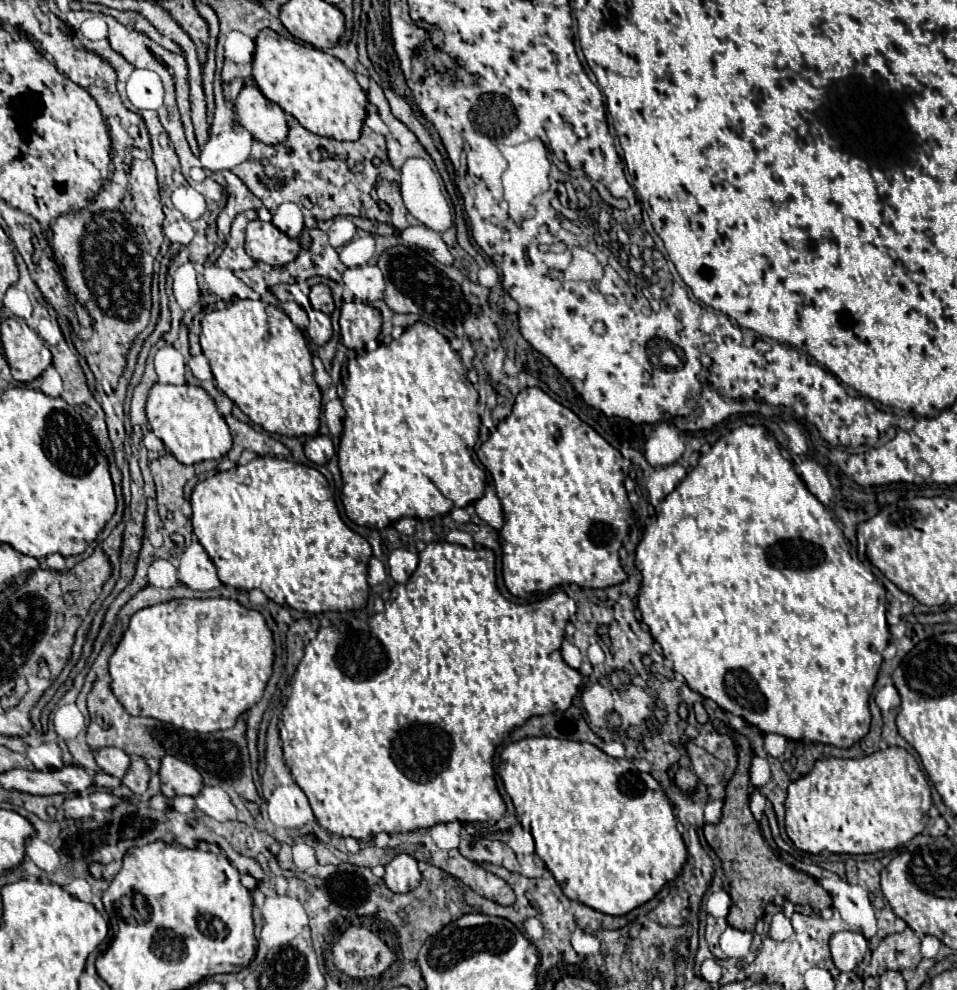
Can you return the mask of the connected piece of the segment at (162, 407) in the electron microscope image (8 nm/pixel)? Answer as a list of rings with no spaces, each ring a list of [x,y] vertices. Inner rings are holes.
[[[154,384],[150,388],[148,402],[146,402],[146,416],[152,426],[152,432],[164,442],[170,454],[182,464],[218,460],[232,448],[232,436],[228,424],[218,414],[210,394],[200,386]]]

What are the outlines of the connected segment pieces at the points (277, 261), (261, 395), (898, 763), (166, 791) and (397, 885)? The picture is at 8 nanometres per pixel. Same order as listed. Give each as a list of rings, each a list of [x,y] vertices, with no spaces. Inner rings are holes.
[[[252,220],[246,226],[246,254],[256,262],[270,266],[286,266],[300,252],[300,244],[288,238],[270,222]]]
[[[236,300],[224,310],[214,310],[202,320],[200,334],[202,352],[210,362],[216,386],[258,426],[280,436],[314,436],[320,426],[322,392],[314,382],[312,356],[308,342],[298,326],[282,312],[264,300]]]
[[[894,746],[858,760],[816,760],[814,768],[806,776],[794,780],[788,786],[784,826],[794,846],[810,854],[818,854],[824,850],[834,854],[876,854],[902,846],[916,834],[920,834],[924,830],[924,816],[930,806],[930,786],[916,758],[904,748]]]
[[[174,756],[162,758],[158,774],[160,774],[160,790],[168,798],[180,796],[180,794],[198,796],[202,788],[200,772]]]
[[[398,854],[386,864],[384,882],[392,892],[410,892],[420,884],[420,870],[410,854]]]

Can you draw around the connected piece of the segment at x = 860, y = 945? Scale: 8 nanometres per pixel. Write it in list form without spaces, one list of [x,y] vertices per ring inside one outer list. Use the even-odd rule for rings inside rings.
[[[844,930],[844,932],[836,932],[830,938],[830,950],[836,968],[840,972],[850,972],[862,962],[868,950],[868,942],[860,932]]]

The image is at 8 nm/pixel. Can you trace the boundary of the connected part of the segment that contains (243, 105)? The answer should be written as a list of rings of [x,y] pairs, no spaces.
[[[244,86],[234,100],[238,122],[260,142],[280,144],[288,136],[284,110],[270,102],[258,86]]]

